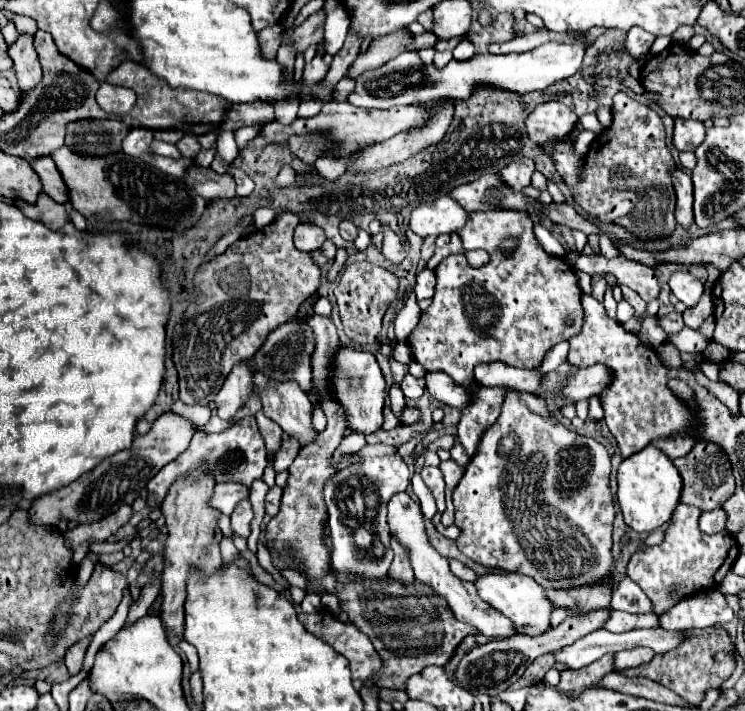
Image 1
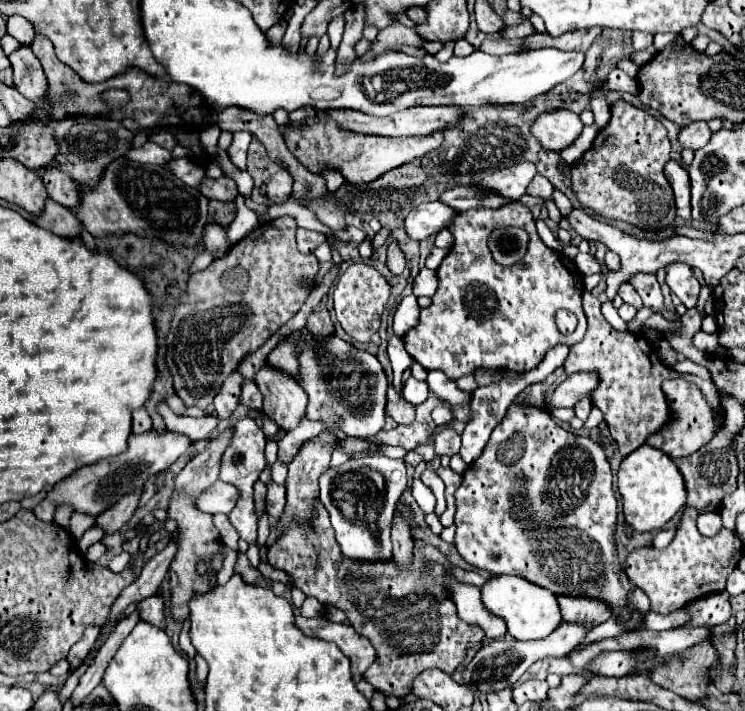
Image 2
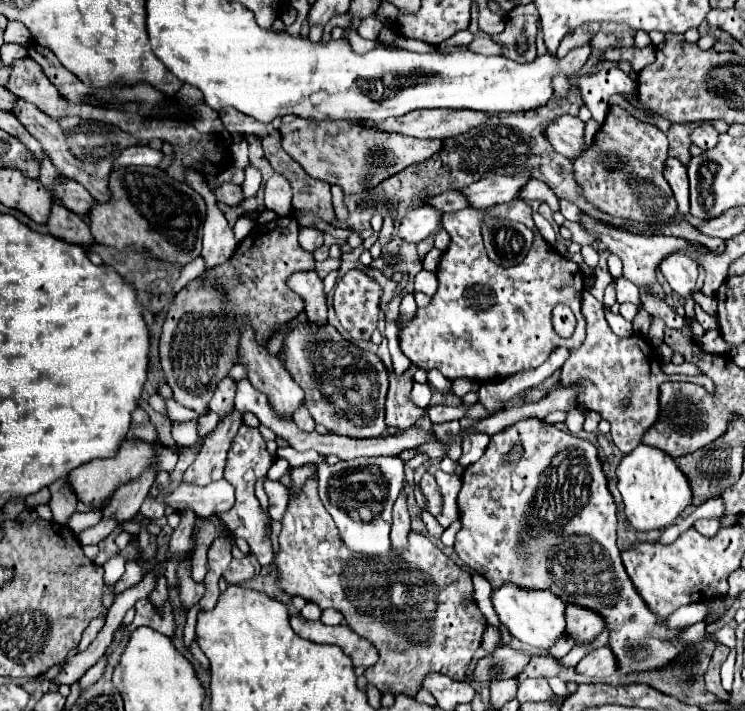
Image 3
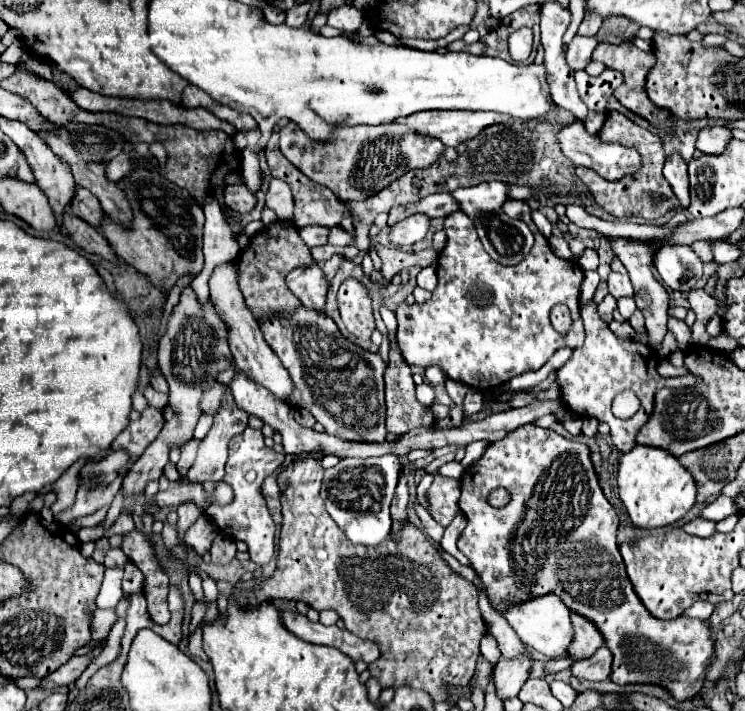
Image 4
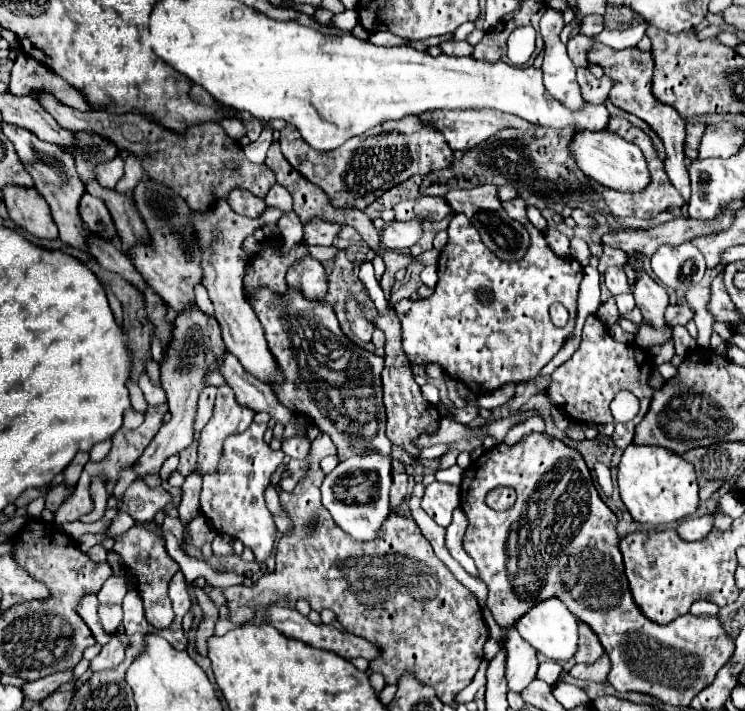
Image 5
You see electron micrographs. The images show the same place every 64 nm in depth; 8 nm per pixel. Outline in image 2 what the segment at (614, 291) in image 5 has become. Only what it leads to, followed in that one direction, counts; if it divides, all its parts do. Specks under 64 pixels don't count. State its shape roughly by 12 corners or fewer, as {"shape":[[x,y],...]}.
{"shape":[[620,284],[618,294],[638,310],[644,306],[630,284]]}

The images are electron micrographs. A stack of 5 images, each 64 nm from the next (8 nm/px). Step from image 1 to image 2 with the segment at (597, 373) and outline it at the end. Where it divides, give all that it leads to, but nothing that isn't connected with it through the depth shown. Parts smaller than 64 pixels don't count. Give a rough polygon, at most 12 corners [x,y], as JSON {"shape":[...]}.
{"shape":[[594,372],[568,376],[550,406],[574,406],[598,388]]}

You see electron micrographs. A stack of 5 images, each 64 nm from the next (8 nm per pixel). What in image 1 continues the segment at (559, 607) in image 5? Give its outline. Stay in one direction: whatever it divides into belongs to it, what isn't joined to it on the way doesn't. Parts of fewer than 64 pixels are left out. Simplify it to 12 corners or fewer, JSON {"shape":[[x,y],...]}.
{"shape":[[478,576],[478,596],[518,632],[550,628],[552,604],[530,576]]}

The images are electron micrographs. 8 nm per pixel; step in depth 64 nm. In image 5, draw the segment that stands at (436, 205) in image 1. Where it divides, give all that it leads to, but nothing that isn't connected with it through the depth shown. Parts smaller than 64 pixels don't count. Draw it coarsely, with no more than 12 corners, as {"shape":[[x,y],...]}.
{"shape":[[422,220],[392,222],[380,242],[404,250],[422,236]]}

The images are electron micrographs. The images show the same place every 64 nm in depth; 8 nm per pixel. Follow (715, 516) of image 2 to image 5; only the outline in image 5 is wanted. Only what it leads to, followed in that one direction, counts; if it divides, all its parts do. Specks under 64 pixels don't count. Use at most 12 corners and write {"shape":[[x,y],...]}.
{"shape":[[712,516],[678,524],[684,540],[702,540],[714,528]]}

